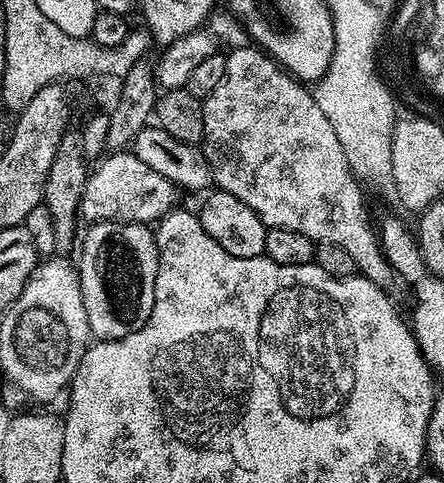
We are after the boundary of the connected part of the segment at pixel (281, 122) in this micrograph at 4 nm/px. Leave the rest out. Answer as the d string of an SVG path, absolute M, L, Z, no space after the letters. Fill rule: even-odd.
M257 46L231 48L225 53L225 57L224 78L216 85L216 90L212 90L212 94L208 94L202 102L204 135L200 147L206 156L206 161L210 163L210 169L214 175L213 183L221 191L236 194L236 198L240 198L240 202L252 206L252 210L256 210L256 214L260 214L260 218L266 223L267 228L296 230L300 234L308 234L308 238L312 238L316 242L340 246L340 250L344 250L350 255L355 269L361 275L368 277L372 283L379 286L389 285L389 280L395 279L396 273L382 254L382 242L375 225L374 228L370 225L370 212L366 209L365 198L362 197L363 185L348 166L348 158L344 158L340 138L336 138L336 130L332 130L332 122L328 122L328 118L324 118L324 110L320 110L320 106L314 100L313 91L303 81L291 76L282 65L275 62L270 55Z

